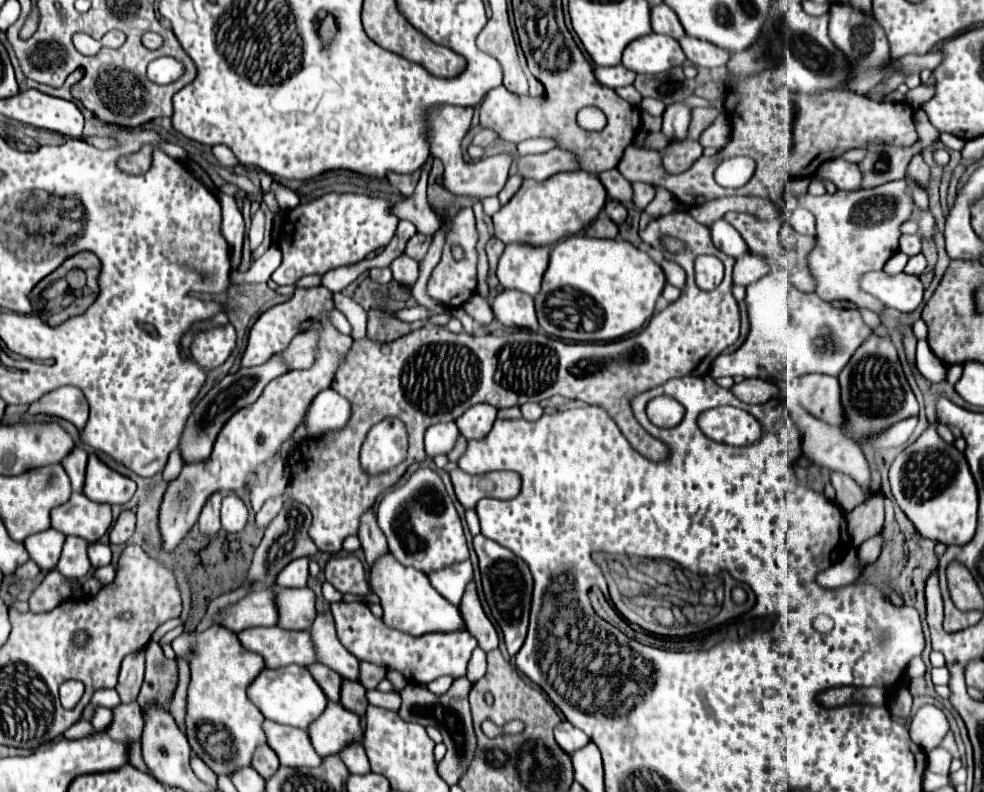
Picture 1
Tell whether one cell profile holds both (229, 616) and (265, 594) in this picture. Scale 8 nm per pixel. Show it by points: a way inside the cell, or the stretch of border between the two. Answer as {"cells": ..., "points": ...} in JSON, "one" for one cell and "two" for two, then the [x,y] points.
{"cells":"one","points":[[247,602]]}

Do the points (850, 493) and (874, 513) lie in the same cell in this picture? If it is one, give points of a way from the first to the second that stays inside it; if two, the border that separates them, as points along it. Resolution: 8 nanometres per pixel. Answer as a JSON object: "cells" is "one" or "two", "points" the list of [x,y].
{"cells":"two","points":[[845,514],[852,512],[857,506],[860,506],[863,502],[865,502],[866,497]]}

